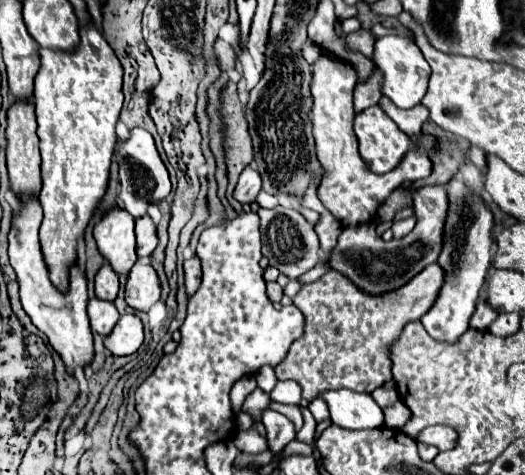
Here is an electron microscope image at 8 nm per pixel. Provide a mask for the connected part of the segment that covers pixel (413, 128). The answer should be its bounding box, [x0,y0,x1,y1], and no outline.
[378,96,428,135]

